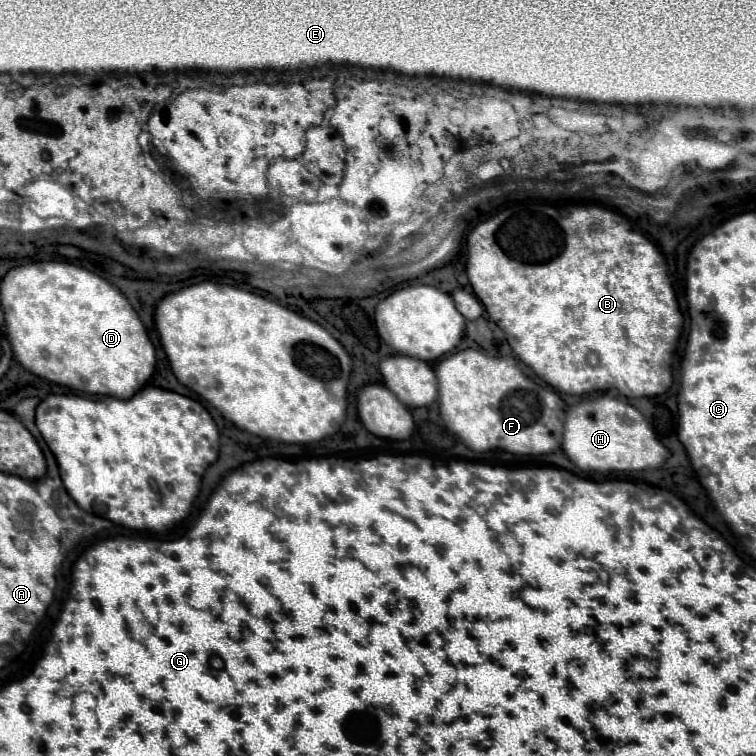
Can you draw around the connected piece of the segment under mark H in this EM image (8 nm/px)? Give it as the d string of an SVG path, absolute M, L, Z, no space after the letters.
M598 396L568 408L562 450L580 470L592 472L638 472L658 468L668 458L668 450L664 450L646 418L634 406L610 396Z

